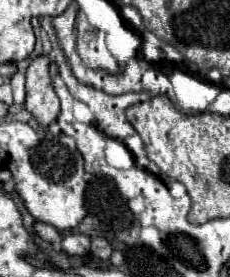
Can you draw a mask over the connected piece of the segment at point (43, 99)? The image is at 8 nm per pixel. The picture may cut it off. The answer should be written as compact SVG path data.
M39 55L27 67L27 97L25 107L41 125L49 125L59 115L59 97L53 91L49 75L49 57Z

